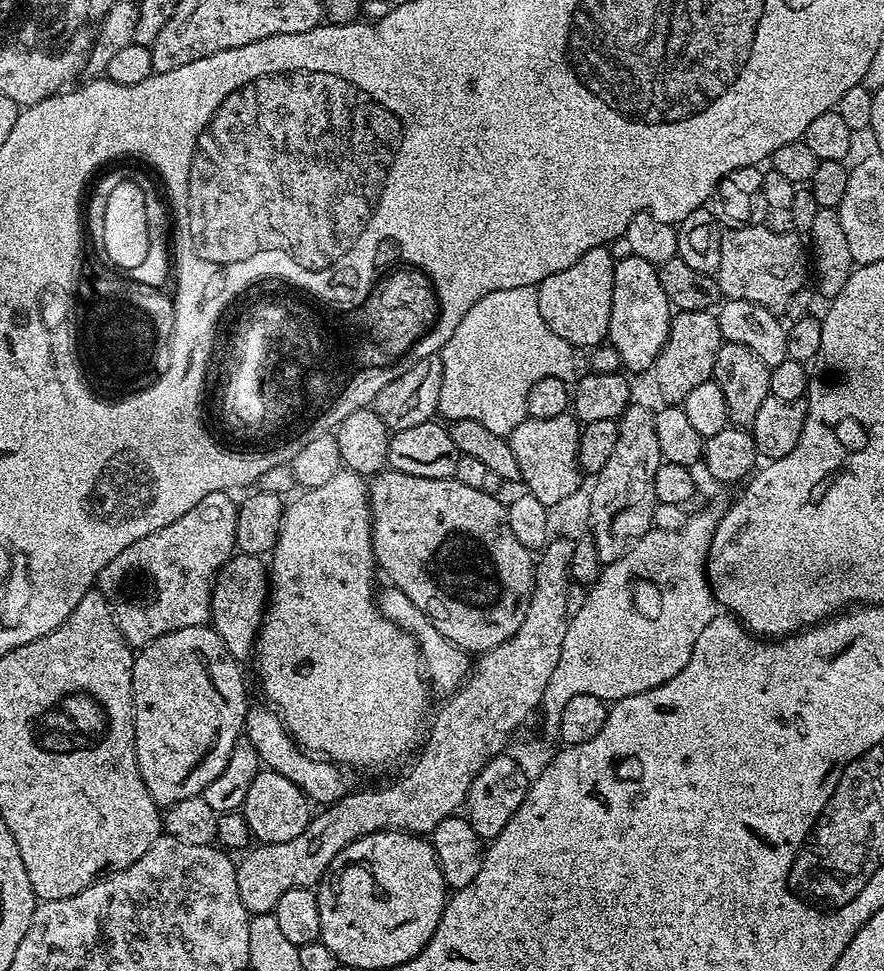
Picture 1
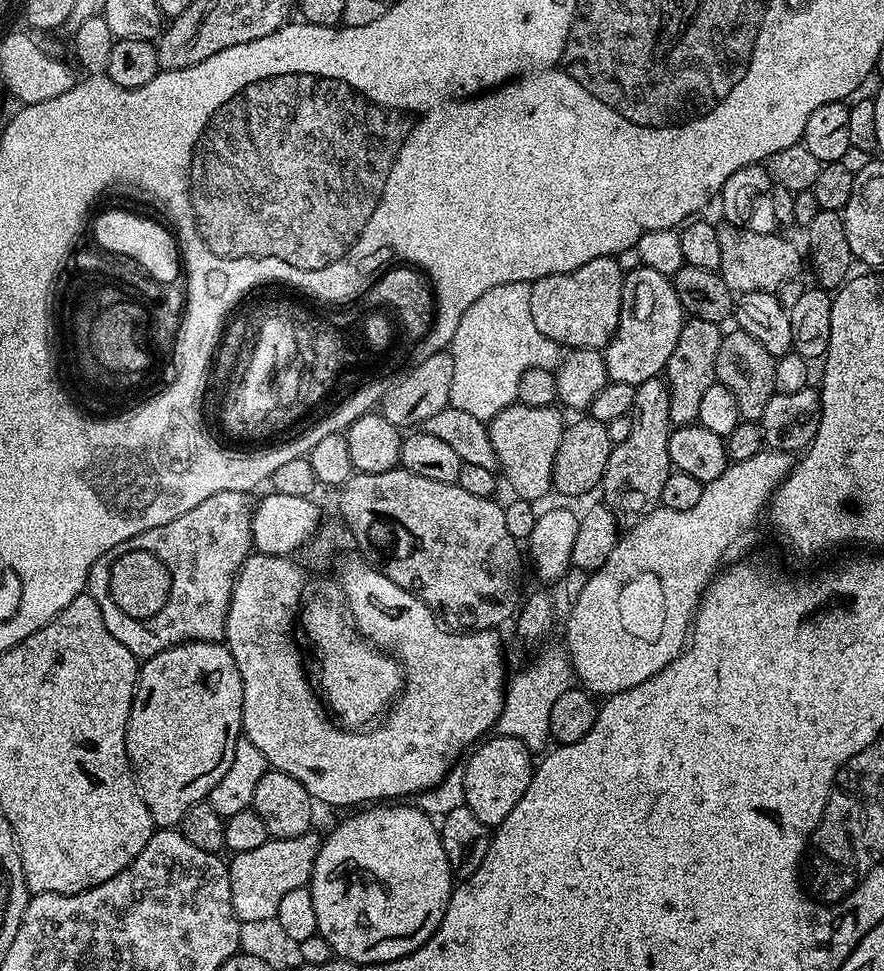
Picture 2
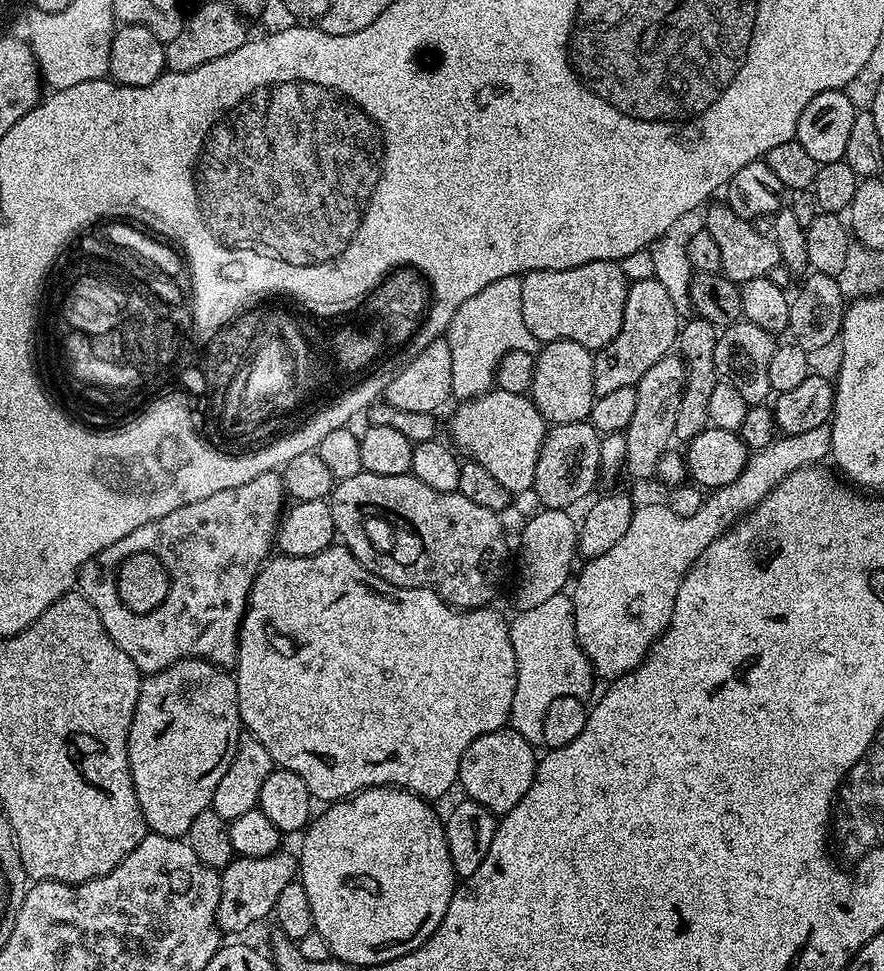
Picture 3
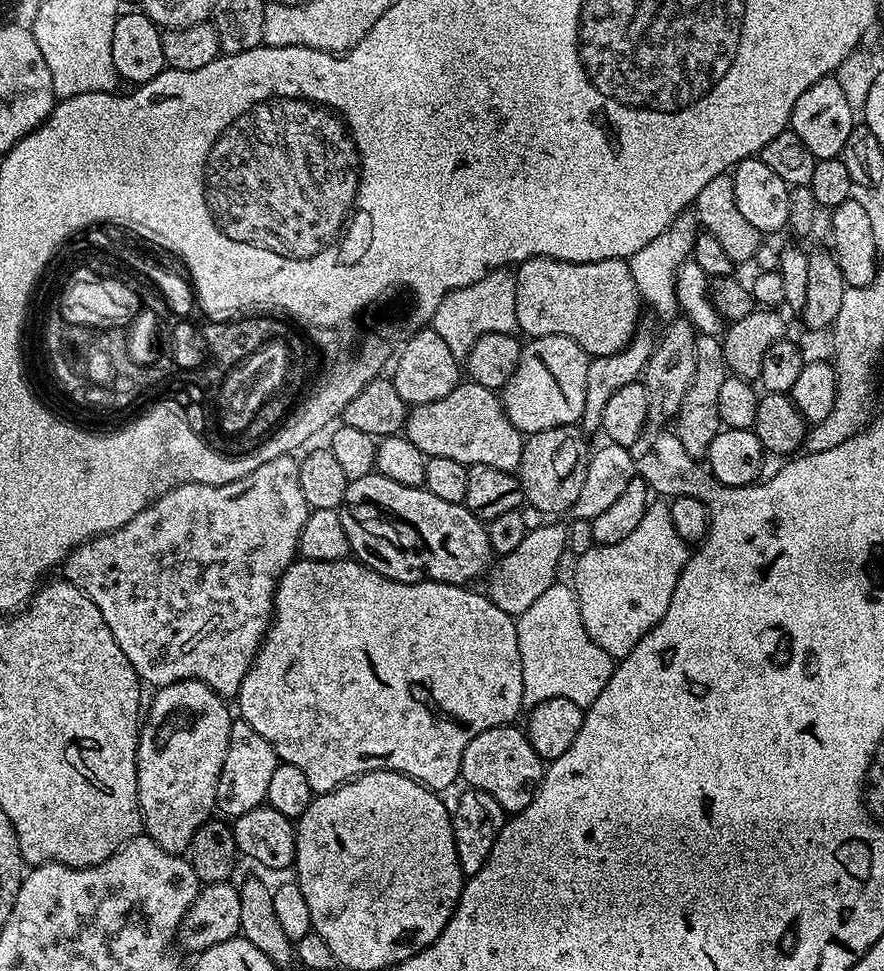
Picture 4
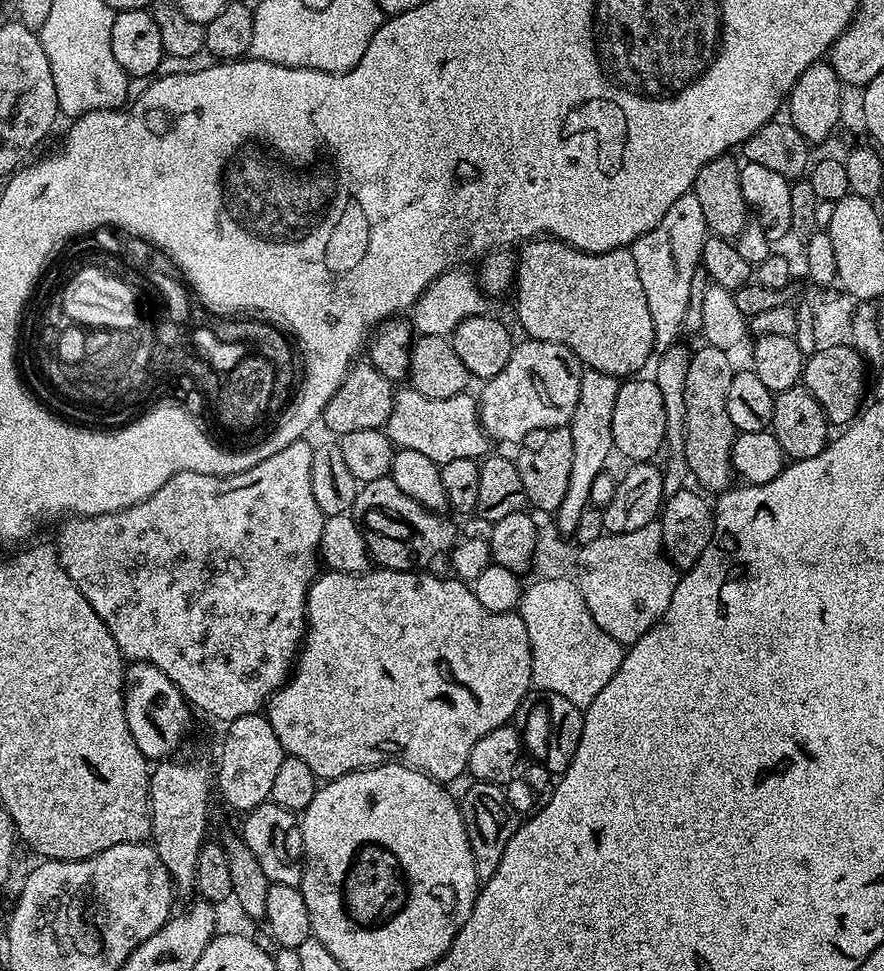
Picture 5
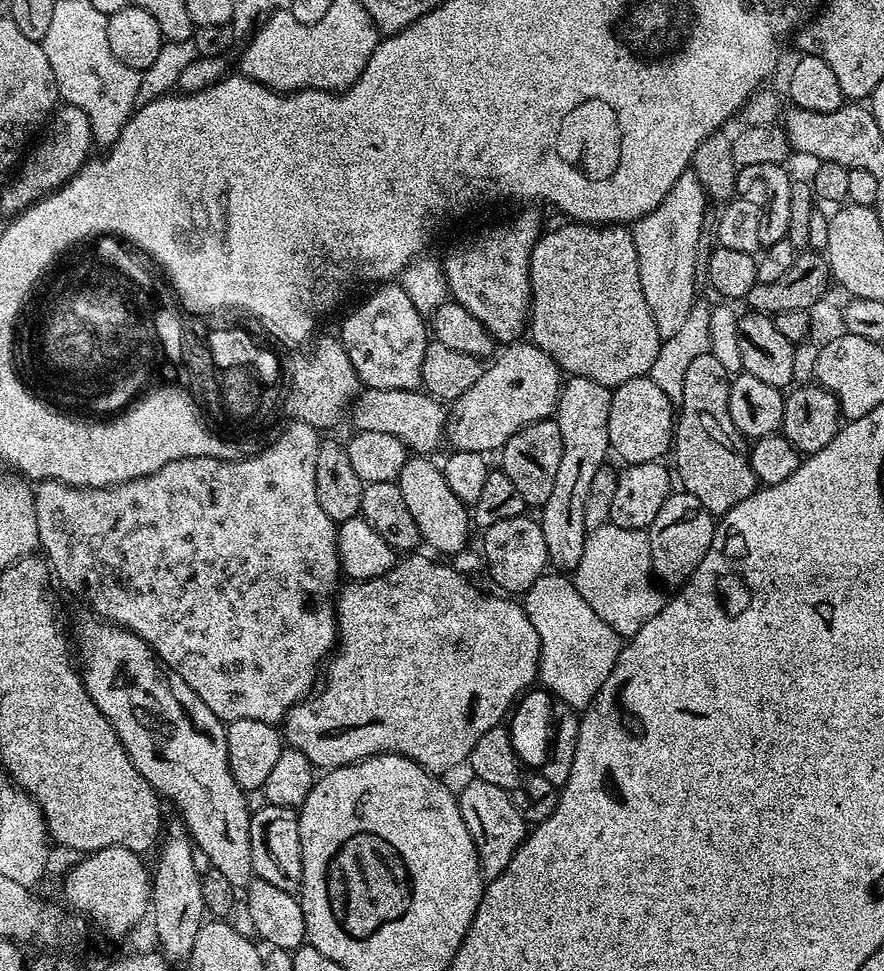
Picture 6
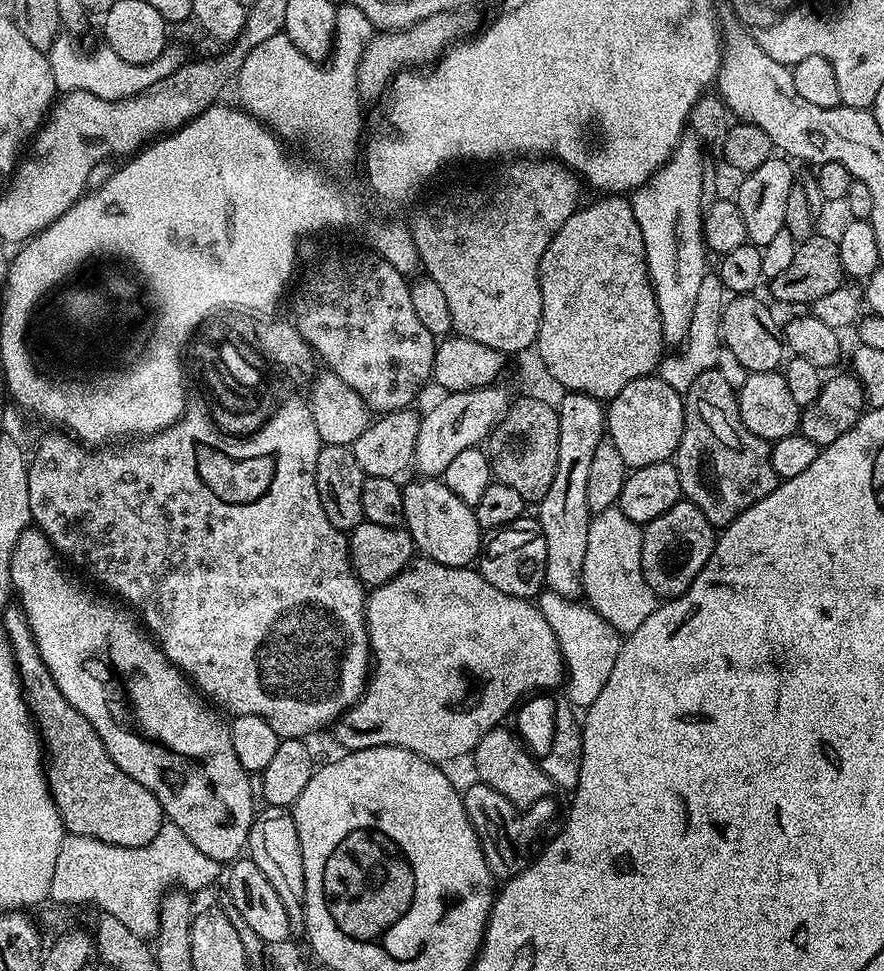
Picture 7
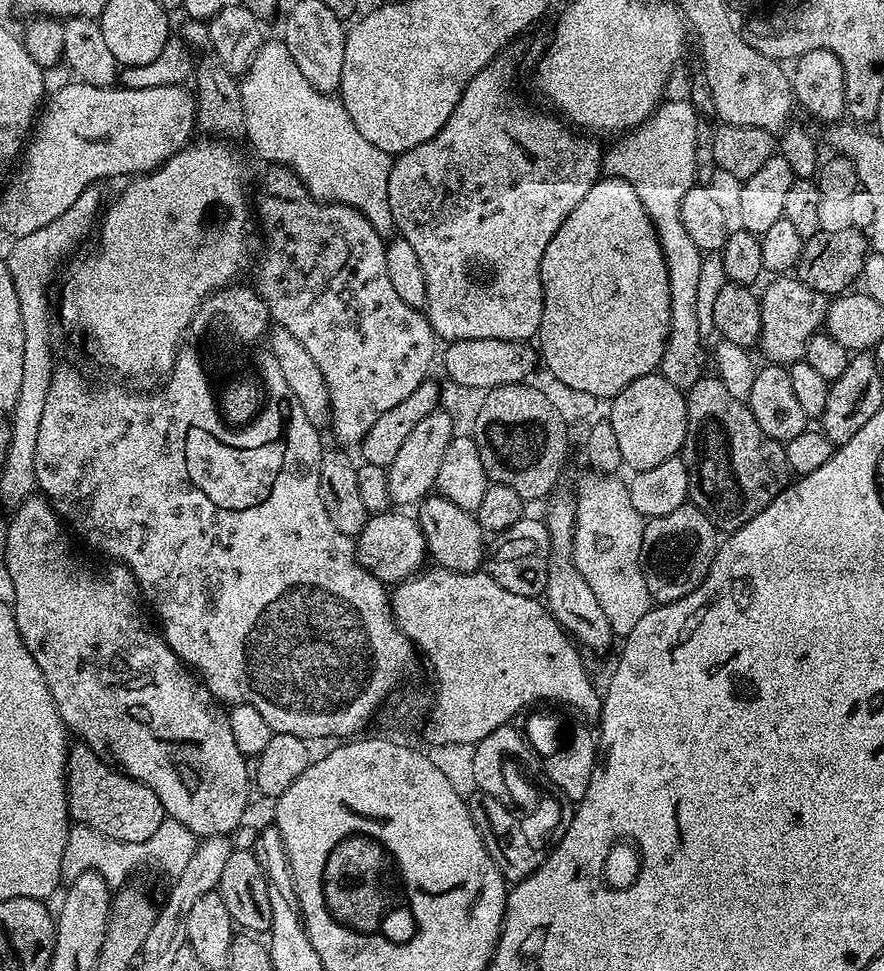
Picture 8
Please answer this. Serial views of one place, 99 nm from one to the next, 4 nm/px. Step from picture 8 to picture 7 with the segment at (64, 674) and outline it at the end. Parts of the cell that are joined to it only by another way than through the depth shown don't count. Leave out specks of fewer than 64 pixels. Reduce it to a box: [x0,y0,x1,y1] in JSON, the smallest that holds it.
[10,526,254,862]

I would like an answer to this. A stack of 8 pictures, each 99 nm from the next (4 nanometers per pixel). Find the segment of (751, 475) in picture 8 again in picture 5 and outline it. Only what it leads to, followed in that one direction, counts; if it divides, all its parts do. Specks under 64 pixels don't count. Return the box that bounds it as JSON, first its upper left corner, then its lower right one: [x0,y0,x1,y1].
[684,346,738,493]

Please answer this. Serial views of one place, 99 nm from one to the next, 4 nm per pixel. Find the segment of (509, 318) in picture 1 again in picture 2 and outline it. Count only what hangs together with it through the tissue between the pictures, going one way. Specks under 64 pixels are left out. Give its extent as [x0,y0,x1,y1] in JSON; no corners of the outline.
[449,282,562,422]

